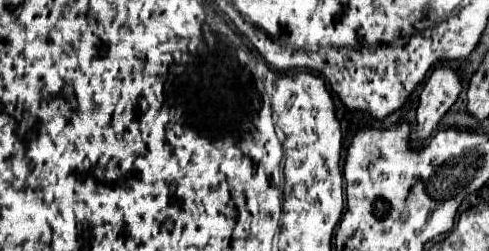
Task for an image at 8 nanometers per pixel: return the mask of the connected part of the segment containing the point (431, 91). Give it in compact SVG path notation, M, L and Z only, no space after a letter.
M438 67L426 79L420 93L420 105L416 109L418 139L428 139L438 127L442 115L454 105L460 93L460 79L450 67Z

